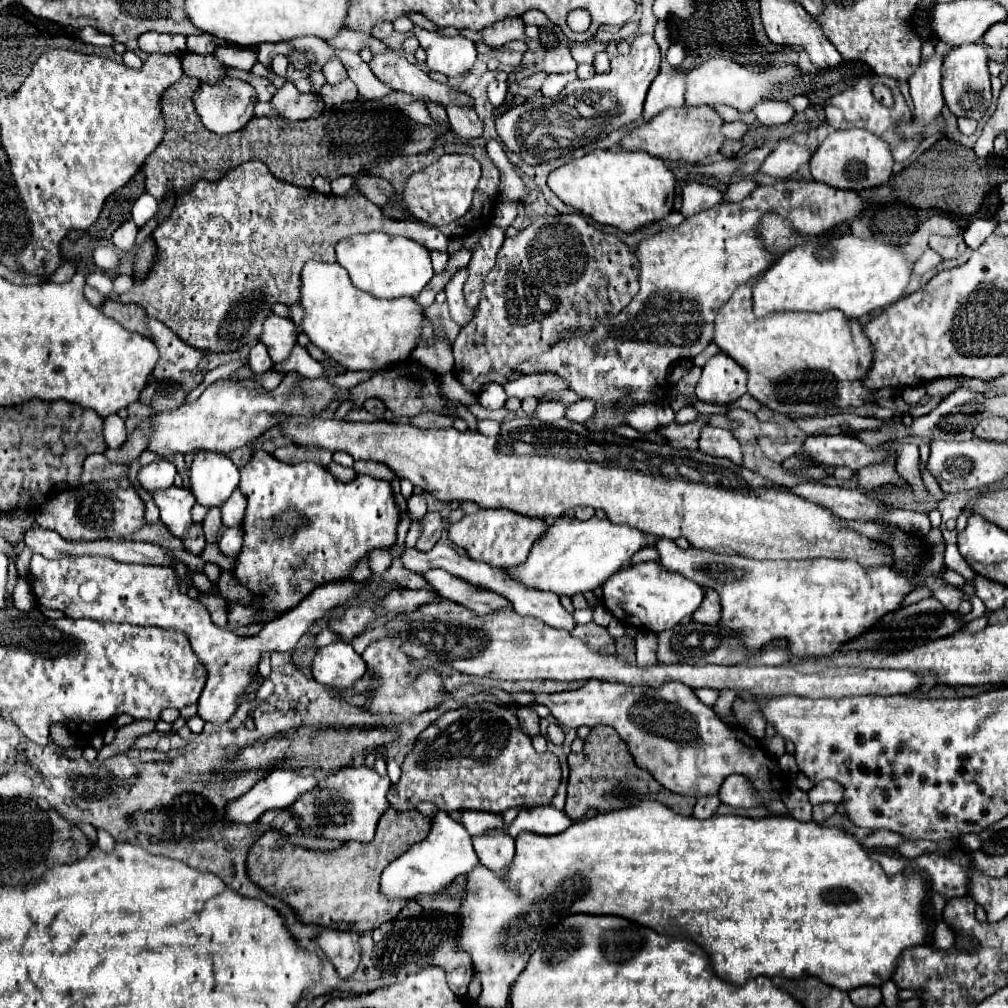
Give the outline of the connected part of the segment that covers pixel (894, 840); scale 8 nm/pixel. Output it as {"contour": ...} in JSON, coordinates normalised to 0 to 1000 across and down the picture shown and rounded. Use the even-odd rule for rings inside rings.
{"contour":[[[867,824],[855,838],[865,842],[865,840],[879,840],[879,842],[889,842],[893,836],[897,836],[899,832],[893,830],[891,826],[883,826],[883,824]]]}

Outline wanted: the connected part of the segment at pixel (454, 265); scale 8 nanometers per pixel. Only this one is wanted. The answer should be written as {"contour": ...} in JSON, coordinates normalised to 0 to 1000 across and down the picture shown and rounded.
{"contour":[[[457,247],[445,256],[441,269],[444,269],[445,271],[450,271],[454,267],[462,265],[466,260],[467,255],[468,250],[463,247]]]}

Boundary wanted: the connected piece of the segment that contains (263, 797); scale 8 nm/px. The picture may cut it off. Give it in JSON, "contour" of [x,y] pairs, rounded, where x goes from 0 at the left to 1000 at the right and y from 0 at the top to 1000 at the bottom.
{"contour":[[[274,761],[274,763],[270,763],[270,767],[264,773],[256,775],[246,787],[242,787],[240,791],[228,795],[226,801],[224,801],[224,809],[228,809],[226,813],[228,814],[234,814],[234,816],[250,816],[250,814],[256,814],[258,809],[262,809],[268,803],[288,801],[296,793],[296,789],[302,789],[304,785],[310,785],[310,781],[313,781],[315,775],[319,775],[321,771],[323,771],[323,767],[319,767],[319,765],[313,765],[312,769],[298,769],[292,763]]]}

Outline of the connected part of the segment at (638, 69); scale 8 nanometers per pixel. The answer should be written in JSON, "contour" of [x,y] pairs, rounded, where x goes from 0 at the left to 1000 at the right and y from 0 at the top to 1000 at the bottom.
{"contour":[[[631,35],[625,43],[625,55],[613,55],[605,63],[605,72],[563,82],[552,98],[534,94],[518,104],[512,104],[492,114],[492,130],[500,144],[514,152],[524,164],[540,162],[552,156],[554,150],[573,148],[607,132],[609,128],[623,124],[637,114],[639,96],[653,74],[655,49],[649,35]]]}

